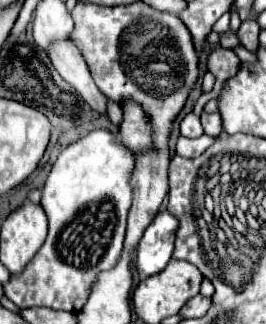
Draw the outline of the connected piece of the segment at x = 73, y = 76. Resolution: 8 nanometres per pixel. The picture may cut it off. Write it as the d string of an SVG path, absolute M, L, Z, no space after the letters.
M55 41L49 47L49 59L53 67L59 71L59 75L77 89L77 93L91 109L99 111L101 115L107 113L107 97L97 89L89 73L89 67L81 57L81 51L77 51L77 47L71 41Z

